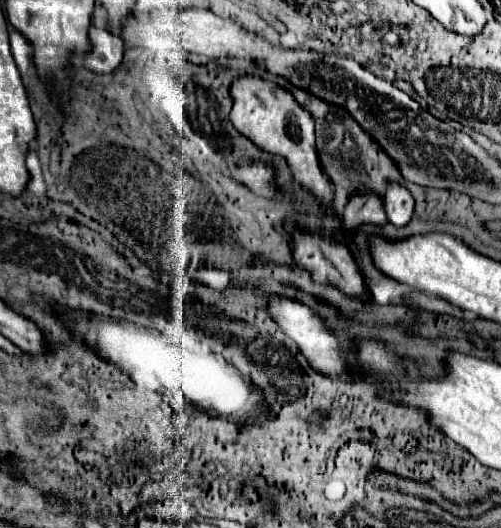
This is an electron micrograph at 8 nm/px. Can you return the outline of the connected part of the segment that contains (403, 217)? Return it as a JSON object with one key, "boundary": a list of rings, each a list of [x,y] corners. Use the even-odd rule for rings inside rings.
{"boundary":[[[388,183],[388,191],[384,197],[384,211],[392,225],[406,227],[414,213],[414,199],[412,195],[396,183]]]}

